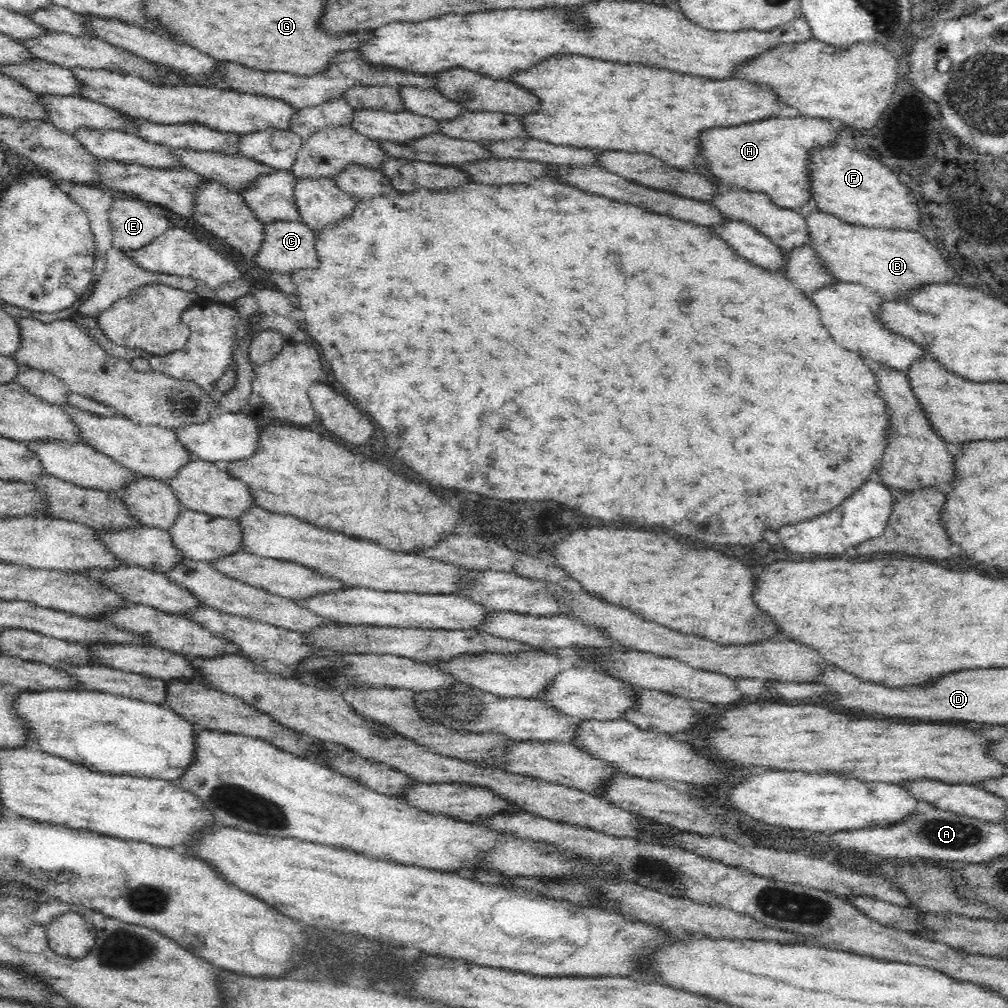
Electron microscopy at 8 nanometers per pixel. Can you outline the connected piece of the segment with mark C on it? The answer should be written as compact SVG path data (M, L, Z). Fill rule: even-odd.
M274 220L272 222L263 223L263 233L264 236L260 248L256 251L254 256L255 262L262 268L267 271L273 270L281 273L288 273L296 269L300 270L316 266L316 232L301 220Z

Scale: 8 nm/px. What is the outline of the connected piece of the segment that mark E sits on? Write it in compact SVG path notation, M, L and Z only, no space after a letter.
M116 197L109 212L113 247L138 250L154 242L168 228L168 218L151 204Z

